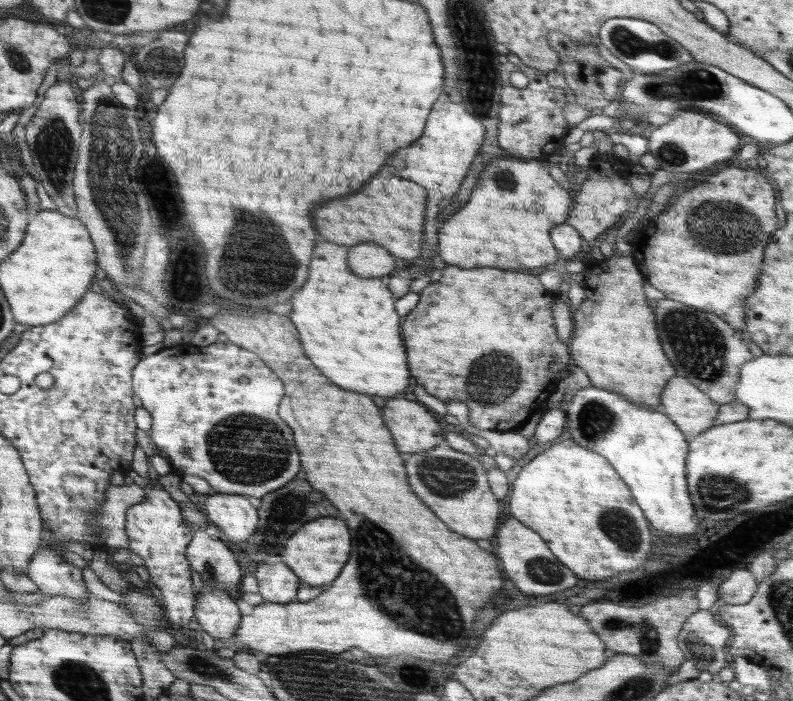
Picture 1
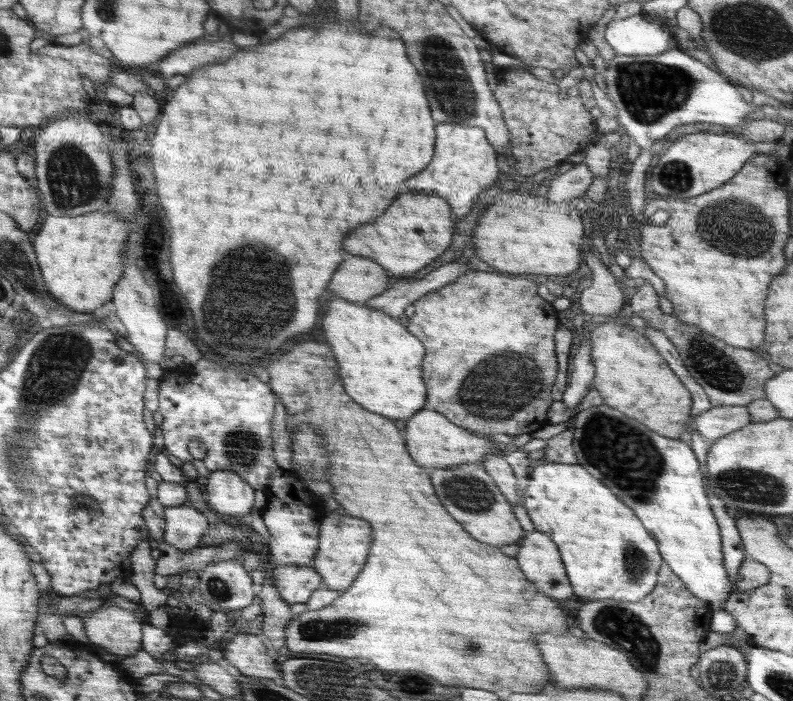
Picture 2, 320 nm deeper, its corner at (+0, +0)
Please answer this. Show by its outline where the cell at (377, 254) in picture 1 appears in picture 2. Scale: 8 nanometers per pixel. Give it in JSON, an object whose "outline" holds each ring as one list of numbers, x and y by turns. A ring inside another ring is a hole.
{"outline":[[350,256,348,264,344,264,344,268,340,268,333,278,330,284,332,292,328,294,336,294,358,304,382,295,393,281,388,270,362,256]]}

